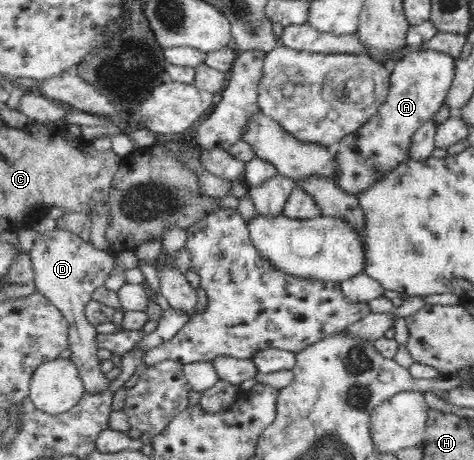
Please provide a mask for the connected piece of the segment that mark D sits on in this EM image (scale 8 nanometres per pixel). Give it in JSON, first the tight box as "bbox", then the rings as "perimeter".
{"bbox":[30,227,116,395],"perimeter":[[[56,227],[38,235],[30,251],[35,284],[39,294],[46,297],[56,309],[59,309],[69,326],[71,350],[70,361],[78,367],[80,377],[84,381],[87,394],[100,395],[106,393],[111,386],[105,373],[100,369],[98,345],[96,344],[97,329],[86,319],[84,307],[90,305],[93,293],[105,286],[110,272],[116,266],[115,255],[97,250],[85,242],[77,234]]]}

